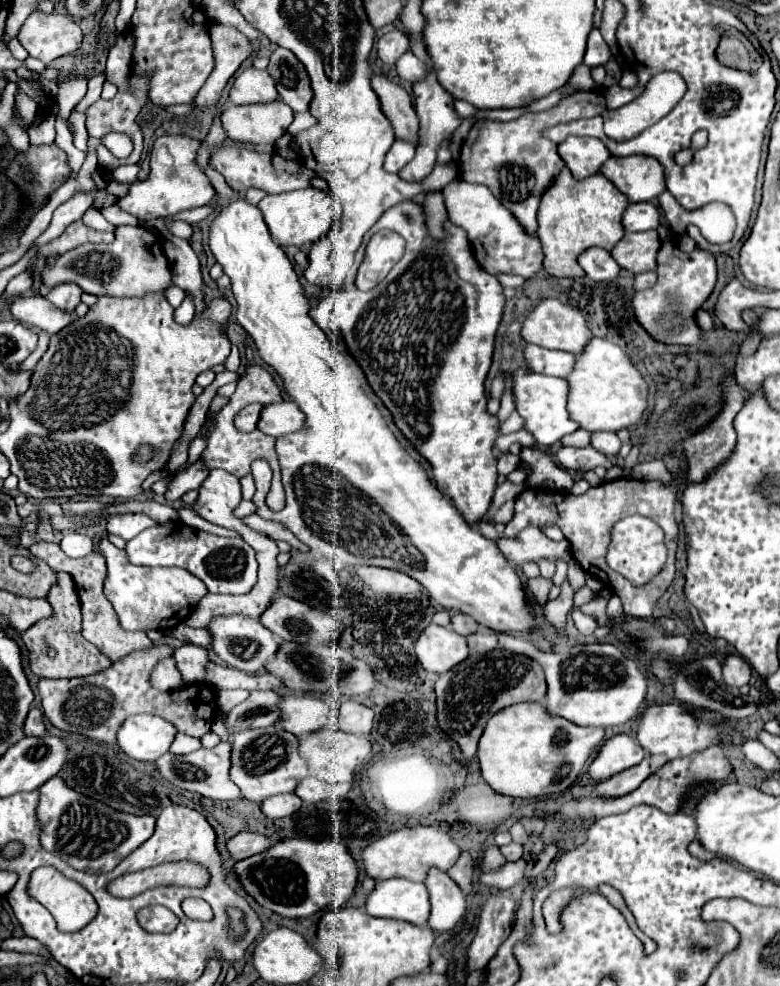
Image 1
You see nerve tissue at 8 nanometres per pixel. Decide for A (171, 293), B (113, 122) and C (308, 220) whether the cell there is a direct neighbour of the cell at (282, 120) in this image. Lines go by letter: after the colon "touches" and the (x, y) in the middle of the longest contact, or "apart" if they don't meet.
A: apart
B: apart
C: apart

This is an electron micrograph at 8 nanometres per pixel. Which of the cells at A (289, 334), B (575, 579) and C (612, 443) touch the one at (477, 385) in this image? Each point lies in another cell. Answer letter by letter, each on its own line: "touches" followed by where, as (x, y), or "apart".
A: touches (451, 502)
B: apart
C: apart

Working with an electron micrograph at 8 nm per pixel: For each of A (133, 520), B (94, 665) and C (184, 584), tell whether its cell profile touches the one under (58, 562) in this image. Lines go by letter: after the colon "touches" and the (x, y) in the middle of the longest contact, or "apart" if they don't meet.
A: apart
B: touches (81, 616)
C: touches (109, 600)

